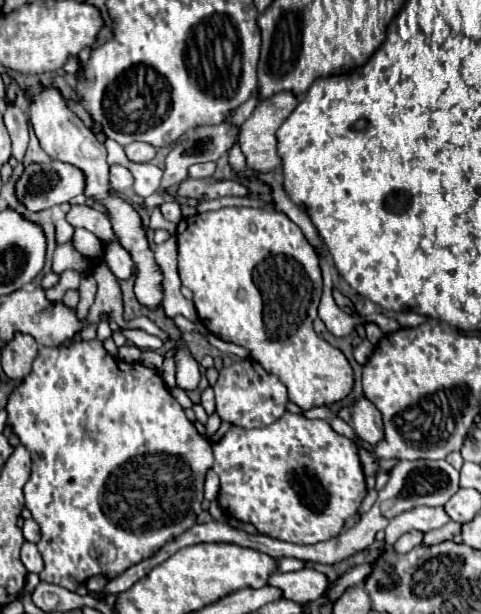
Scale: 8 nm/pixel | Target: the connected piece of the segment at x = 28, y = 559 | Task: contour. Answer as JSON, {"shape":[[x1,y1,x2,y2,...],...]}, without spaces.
{"shape":[[25,542,23,544,23,548,21,548,21,562,25,564,25,568,29,572,37,572,39,574,43,570,43,558,41,558,41,554,37,550,37,544,33,544,33,542]]}

